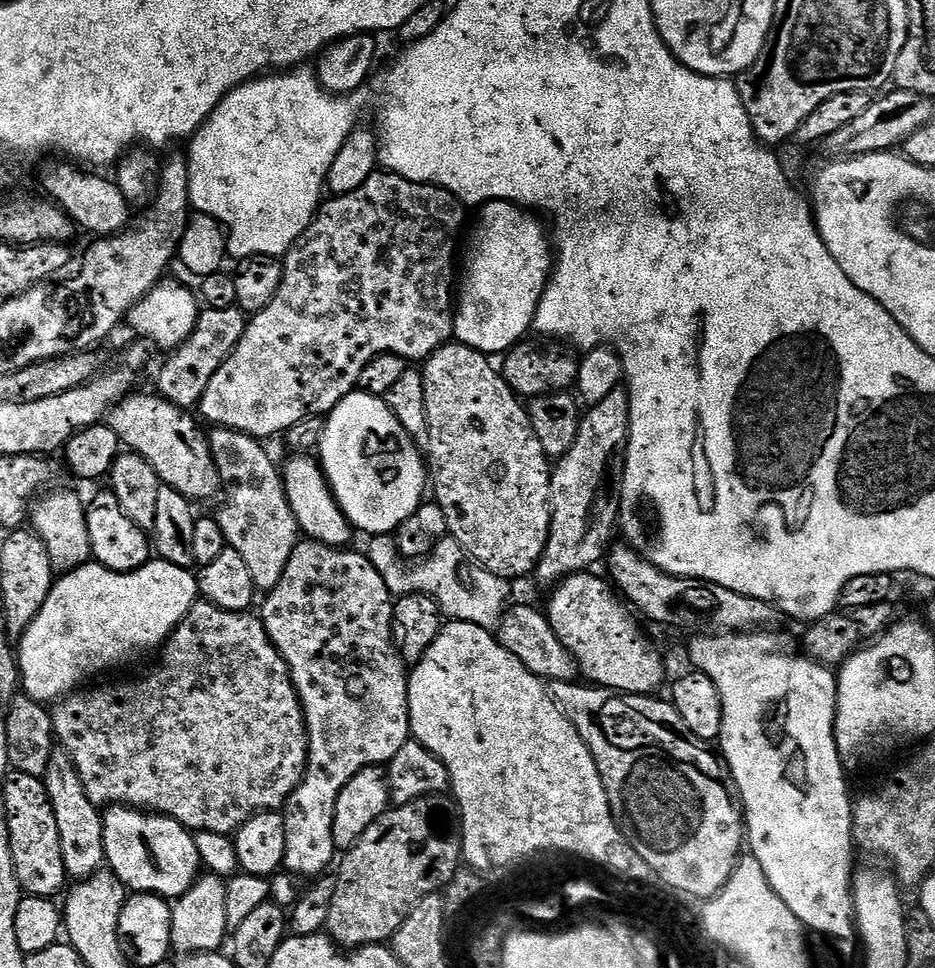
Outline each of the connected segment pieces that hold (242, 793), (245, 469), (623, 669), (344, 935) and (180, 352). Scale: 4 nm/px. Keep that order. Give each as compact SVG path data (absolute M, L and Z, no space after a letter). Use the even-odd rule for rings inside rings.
M197 602L168 637L163 648L159 649L159 656L160 661L137 680L124 680L121 684L104 684L101 688L89 687L87 690L77 691L73 695L65 696L51 709L55 739L59 747L70 754L82 778L86 798L90 798L90 802L97 806L138 808L169 816L193 833L213 832L223 836L232 836L258 812L283 809L290 794L302 782L308 765L308 728L304 725L304 708L300 705L296 688L292 685L290 670L282 654L278 654L274 642L270 642L259 615L251 611L231 612L207 602Z
M213 427L211 431L208 445L212 451L214 466L220 475L223 499L228 499L224 509L218 513L222 534L226 538L228 547L242 554L242 559L250 570L250 578L254 578L256 589L267 594L274 586L278 586L278 578L282 578L282 570L286 570L286 562L290 562L290 554L302 536L300 526L295 520L294 510L287 500L281 469L272 465L272 460L264 449L265 445L255 436L247 436L229 428Z
M591 571L579 572L576 576L566 577L563 582L556 585L549 595L553 596L548 600L548 608L546 607L548 625L554 630L558 642L566 646L566 650L576 662L579 675L585 676L583 679L589 685L630 696L655 693L657 691L655 688L664 680L664 660L660 657L659 650L648 641L647 634L640 629L641 621L618 599L613 585L603 575L602 577L592 575L596 574Z
M443 795L424 796L408 804L389 807L376 819L374 826L358 838L356 845L339 857L340 869L334 872L336 889L334 902L330 902L326 932L341 949L364 948L368 944L391 941L419 900L439 893L454 879L462 864L462 840L458 835L458 816L453 801L444 799Z
M239 307L226 310L203 309L190 338L169 355L170 360L163 366L158 378L159 395L185 410L197 407L206 386L235 350L246 328L246 316Z

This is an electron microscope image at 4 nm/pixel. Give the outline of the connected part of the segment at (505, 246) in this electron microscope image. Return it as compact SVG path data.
M492 200L479 209L480 217L472 228L468 249L463 249L464 273L458 276L458 295L454 300L454 336L459 343L470 346L475 352L507 353L525 339L533 327L538 302L548 284L554 267L554 248L550 236L535 220L531 211L504 200Z

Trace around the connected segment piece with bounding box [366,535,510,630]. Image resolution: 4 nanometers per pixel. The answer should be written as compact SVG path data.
M391 535L377 536L367 542L369 543L368 548L366 547L368 560L376 567L378 574L382 574L393 597L399 598L413 594L431 596L436 601L436 605L440 607L441 613L449 621L465 620L489 630L495 629L499 625L500 617L509 607L509 581L496 577L475 562L470 562L465 551L454 539L441 540L433 547L427 558L421 559L417 563L420 565L413 572L407 572L404 569L405 561Z

